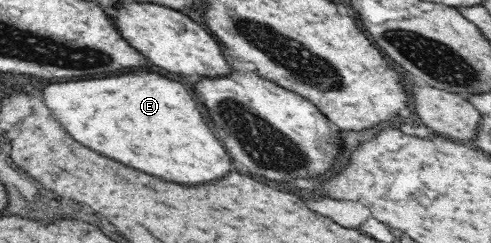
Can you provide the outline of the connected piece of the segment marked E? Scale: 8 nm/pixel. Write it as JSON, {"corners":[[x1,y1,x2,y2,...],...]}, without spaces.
{"corners":[[134,71,134,73,116,75,116,77,104,77,104,79,52,83,42,89,42,99,74,139,128,167,134,167,144,173,150,173,168,181,176,181,182,185,208,183,232,171,230,157,222,149,222,143,212,135,210,127,204,123,204,117,198,111,186,87,178,81,170,81,152,71]]}

